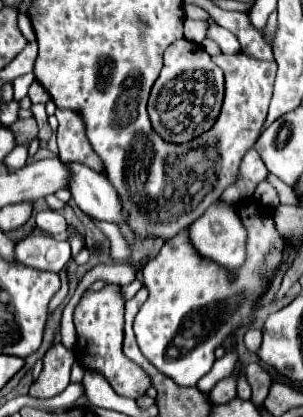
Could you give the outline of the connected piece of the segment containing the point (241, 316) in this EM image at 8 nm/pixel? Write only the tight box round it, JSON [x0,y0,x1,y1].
[135,199,283,387]

